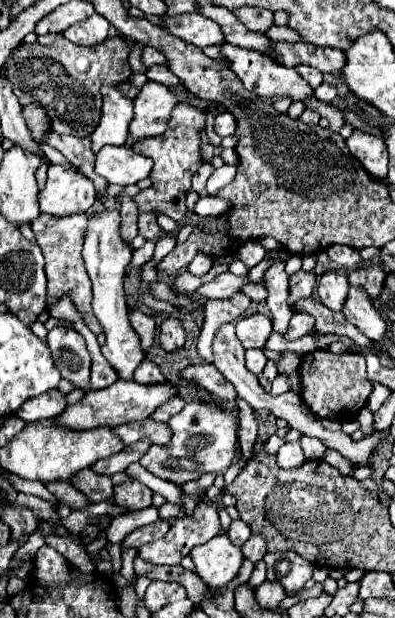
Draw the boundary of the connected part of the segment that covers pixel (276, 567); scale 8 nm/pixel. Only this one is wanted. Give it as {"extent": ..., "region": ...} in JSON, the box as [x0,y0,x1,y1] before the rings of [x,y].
{"extent":[263,551,313,595],"region":[[[293,551],[267,553],[263,561],[267,563],[267,579],[281,581],[289,595],[299,593],[313,575],[313,565]]]}

